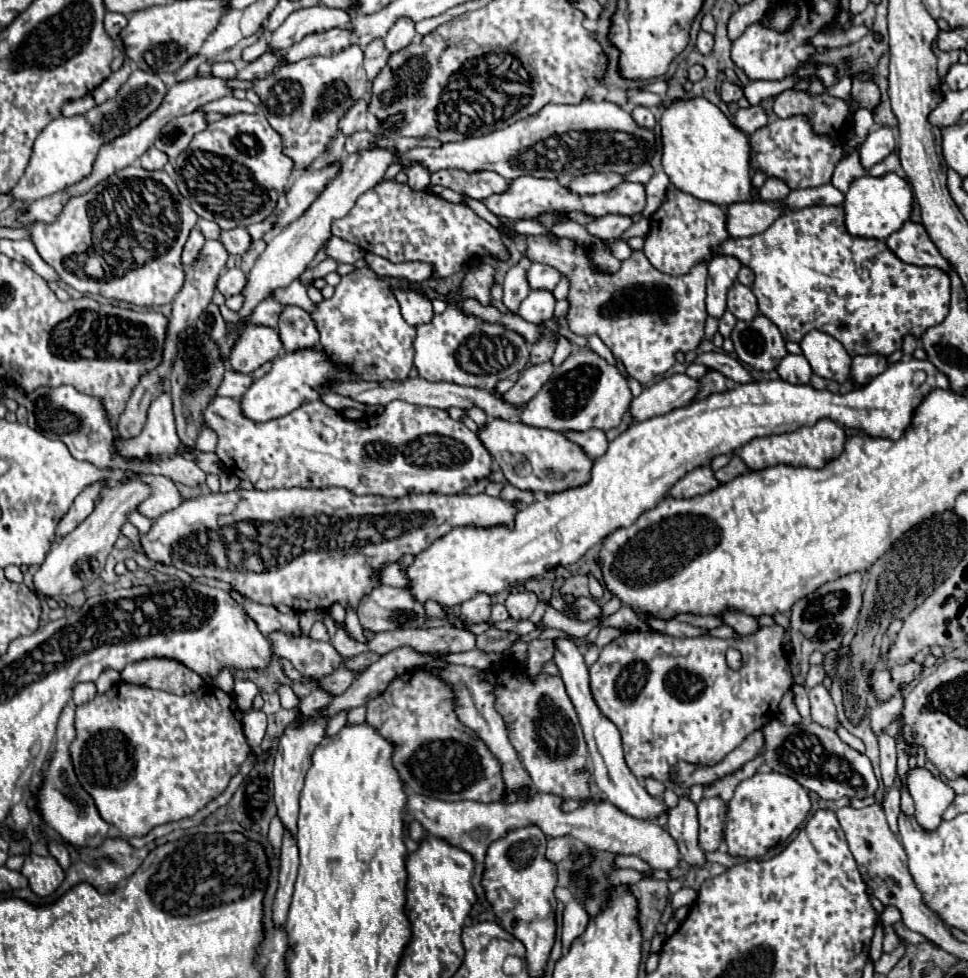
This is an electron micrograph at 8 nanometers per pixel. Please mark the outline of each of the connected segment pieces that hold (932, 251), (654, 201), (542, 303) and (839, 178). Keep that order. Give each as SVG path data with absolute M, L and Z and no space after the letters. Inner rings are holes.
M905 222L905 226L887 238L887 248L903 262L915 266L937 266L949 270L949 262L933 246L931 238L925 234L923 224Z
M657 170L651 176L651 180L647 184L643 184L643 186L645 186L645 194L647 194L647 206L643 210L643 216L649 218L661 206L661 202L665 200L665 190L669 186L669 178L665 176L663 170Z
M531 290L529 296L521 302L517 314L533 324L541 324L545 318L551 318L555 310L555 296L549 290Z
M857 146L849 154L845 154L841 158L841 162L837 164L837 168L833 172L833 186L845 194L845 190L849 190L849 182L853 182L853 178L859 178L865 174L867 174L867 170L863 168L863 164L859 160L859 146Z

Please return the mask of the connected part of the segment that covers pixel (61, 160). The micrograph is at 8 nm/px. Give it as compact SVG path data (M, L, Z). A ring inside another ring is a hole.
M137 68L131 72L129 80L121 86L115 98L99 106L93 106L87 114L77 114L71 118L65 118L65 116L55 118L37 136L33 144L33 156L29 160L25 174L7 194L13 196L15 200L31 202L81 182L93 172L93 164L97 160L99 148L127 134L131 128L139 126L147 116L151 116L161 106L165 94L167 94L167 86L157 74Z

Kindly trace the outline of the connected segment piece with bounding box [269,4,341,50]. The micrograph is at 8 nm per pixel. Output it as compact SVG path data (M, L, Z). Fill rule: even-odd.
M325 4L299 8L283 22L283 26L277 28L277 32L273 32L269 36L269 40L271 40L269 48L287 50L291 44L299 42L307 34L325 32L335 26L341 28L341 10L339 8L329 8Z

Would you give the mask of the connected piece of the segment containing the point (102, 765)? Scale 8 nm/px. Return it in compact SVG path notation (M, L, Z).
M119 682L107 692L97 694L93 702L77 706L77 736L69 746L71 762L81 786L95 800L101 818L117 826L121 836L141 838L161 824L195 814L227 788L239 764L251 752L239 718L233 698L215 686L203 686L197 692L177 696L165 690Z

